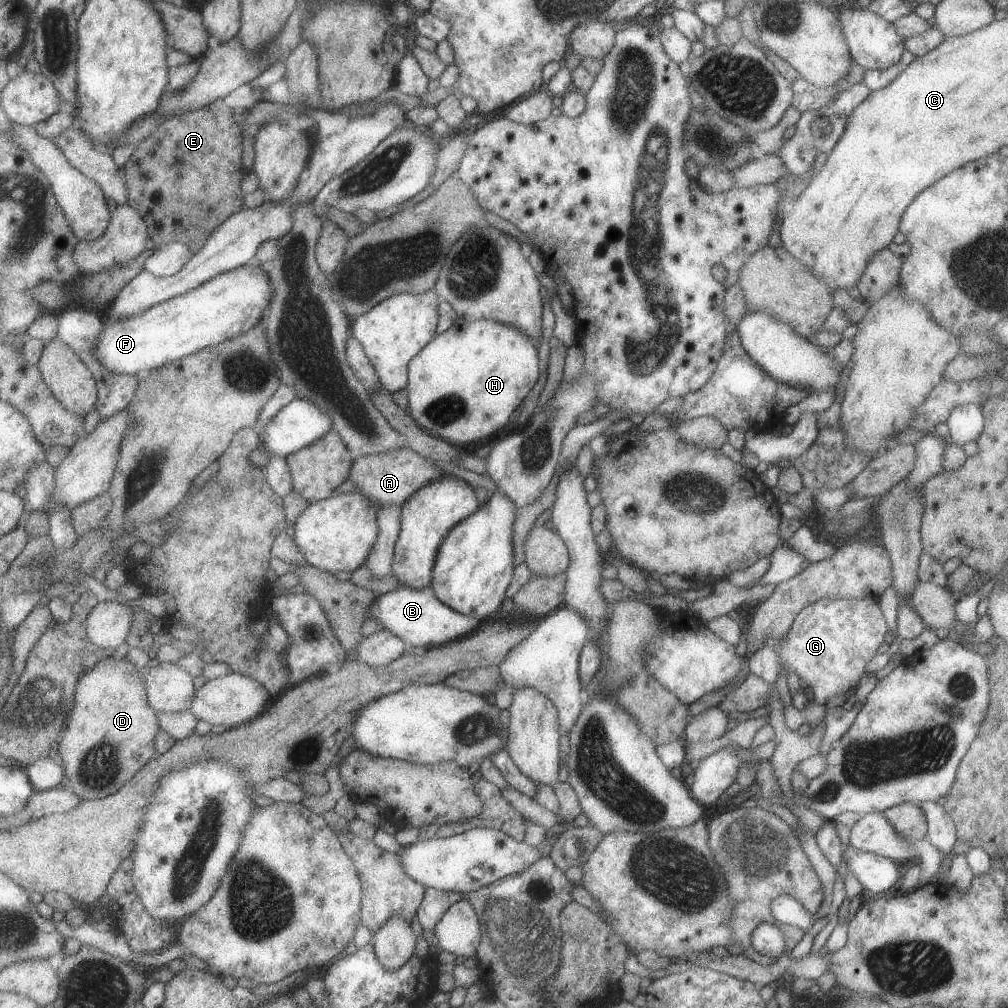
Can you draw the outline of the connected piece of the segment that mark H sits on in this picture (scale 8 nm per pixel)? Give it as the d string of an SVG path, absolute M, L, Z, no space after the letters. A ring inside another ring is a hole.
M461 317L461 320L455 320L455 324L445 332L438 333L435 340L412 360L409 369L410 381L406 388L409 397L408 410L421 427L461 449L467 449L473 440L485 442L497 430L509 424L513 412L537 386L539 376L541 368L537 343L524 332L513 325L497 321L481 319L469 322Z

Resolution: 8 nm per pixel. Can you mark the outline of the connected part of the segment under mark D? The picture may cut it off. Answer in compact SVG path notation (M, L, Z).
M107 657L80 678L59 755L69 788L82 800L104 799L119 792L157 755L155 740L162 726L158 710L149 702L145 675L126 657Z

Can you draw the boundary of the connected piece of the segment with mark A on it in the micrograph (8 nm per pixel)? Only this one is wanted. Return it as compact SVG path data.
M405 447L376 455L359 456L352 464L349 480L379 506L398 505L401 507L420 488L428 485L437 477L447 475L440 468L439 463L425 458L414 448Z

